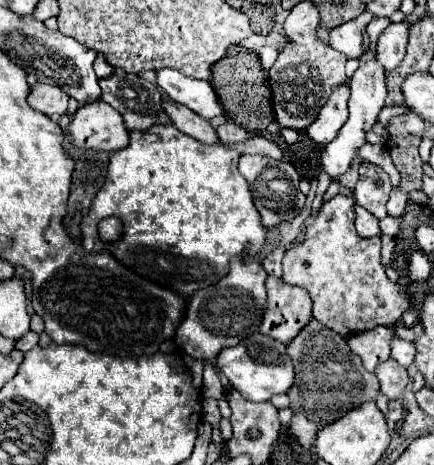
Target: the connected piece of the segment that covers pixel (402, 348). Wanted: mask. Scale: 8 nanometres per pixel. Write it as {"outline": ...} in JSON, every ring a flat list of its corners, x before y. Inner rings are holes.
{"outline":[[393,338,391,342,391,356,403,366,403,368,409,368,413,358,415,358,415,344,413,342,407,342,407,340,401,340,401,338]]}

